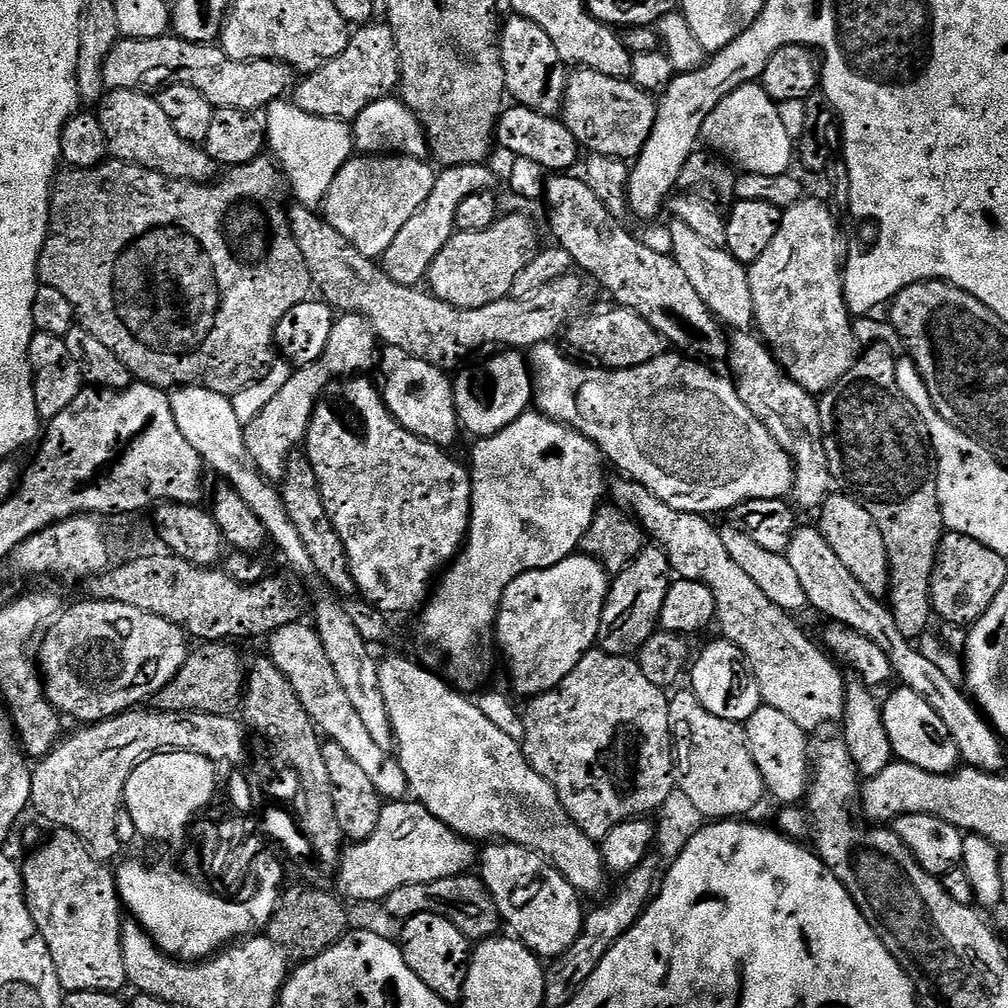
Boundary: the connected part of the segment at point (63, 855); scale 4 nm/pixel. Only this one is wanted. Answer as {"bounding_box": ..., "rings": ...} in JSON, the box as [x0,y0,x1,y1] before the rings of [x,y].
{"bounding_box":[22,828,128,994],"rings":[[[56,828],[55,831],[53,831],[53,836],[50,837],[50,835],[37,847],[33,847],[31,851],[28,852],[28,861],[23,861],[22,864],[22,871],[24,873],[24,899],[28,901],[28,909],[30,910],[30,914],[34,918],[34,922],[38,926],[38,930],[42,934],[42,938],[46,942],[46,946],[50,950],[50,954],[54,958],[54,966],[58,970],[58,978],[60,979],[60,985],[64,987],[65,993],[70,992],[115,992],[117,994],[123,993],[123,988],[126,988],[126,985],[128,984],[128,975],[126,974],[126,962],[124,961],[124,958],[122,956],[122,934],[120,933],[121,927],[122,927],[122,919],[120,920],[120,912],[122,913],[122,901],[120,898],[120,892],[118,889],[116,889],[116,878],[113,872],[113,869],[111,868],[105,861],[101,860],[99,856],[96,855],[95,852],[92,851],[91,848],[88,847],[85,839],[83,836],[80,835],[78,832],[72,831],[71,828]]]}

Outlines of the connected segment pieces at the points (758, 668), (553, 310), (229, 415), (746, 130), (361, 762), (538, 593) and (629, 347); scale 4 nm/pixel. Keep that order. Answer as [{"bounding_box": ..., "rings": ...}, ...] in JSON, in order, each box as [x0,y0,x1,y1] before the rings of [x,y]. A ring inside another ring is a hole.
[{"bounding_box":[610,478,848,734],"rings":[[[616,478],[620,480],[611,481],[610,496],[619,508],[630,510],[632,515],[643,525],[645,533],[652,536],[657,545],[664,549],[668,556],[668,564],[673,573],[679,579],[701,580],[712,589],[716,598],[716,617],[718,625],[722,631],[723,639],[729,640],[744,655],[748,661],[748,667],[756,676],[756,681],[760,687],[760,699],[765,704],[774,706],[774,710],[782,710],[782,714],[787,714],[806,734],[812,734],[815,728],[824,728],[827,724],[843,721],[844,707],[848,690],[846,679],[839,672],[837,661],[819,643],[816,644],[796,625],[797,617],[788,612],[782,606],[770,602],[762,590],[754,582],[754,578],[749,578],[746,570],[730,558],[730,550],[726,550],[726,542],[722,542],[720,528],[712,525],[707,515],[699,512],[683,512],[674,510],[662,498],[658,498],[655,492],[651,492],[647,486],[631,478]]]},{"bounding_box":[288,203,584,370],"rings":[[[293,203],[288,208],[288,221],[294,242],[298,242],[302,258],[306,258],[312,287],[324,303],[341,313],[357,312],[372,323],[372,329],[387,347],[406,350],[406,354],[445,370],[455,369],[464,362],[459,360],[466,359],[471,352],[487,344],[528,350],[535,344],[555,341],[584,296],[581,277],[569,274],[554,278],[554,282],[546,282],[546,286],[533,296],[505,298],[490,302],[490,306],[459,308],[450,302],[442,302],[423,287],[402,286],[394,282],[373,257],[362,254],[342,238],[342,234],[338,234],[338,230],[334,230],[317,209]]]},{"bounding_box":[171,386,313,574],"rings":[[[191,386],[177,387],[171,397],[174,416],[186,442],[190,442],[190,446],[198,450],[201,460],[211,471],[213,468],[223,481],[238,490],[238,494],[242,494],[246,506],[250,506],[250,510],[258,514],[262,526],[268,531],[269,539],[274,544],[276,542],[281,554],[297,568],[293,569],[300,574],[311,573],[313,567],[310,554],[306,554],[306,546],[302,546],[298,530],[294,527],[294,522],[290,522],[290,514],[286,514],[279,487],[267,480],[254,462],[244,437],[245,421],[240,419],[240,413],[236,411],[231,399],[222,392]]]},{"bounding_box":[700,83,794,175],"rings":[[[759,83],[747,84],[734,90],[729,96],[725,96],[722,102],[718,102],[718,106],[714,106],[712,113],[706,118],[700,131],[703,143],[713,153],[719,154],[729,164],[739,169],[741,173],[764,175],[787,173],[792,168],[791,164],[794,164],[794,141],[790,138],[790,134],[786,134],[782,121],[778,118],[776,106],[777,101],[771,100]]]},{"bounding_box":[267,623,410,802],"rings":[[[304,623],[287,624],[276,629],[267,637],[267,655],[284,671],[290,686],[294,686],[294,694],[298,694],[298,702],[302,702],[306,714],[310,714],[317,729],[328,740],[338,742],[338,746],[342,746],[342,750],[346,750],[346,754],[350,754],[350,758],[358,762],[358,766],[370,777],[370,782],[374,782],[376,793],[388,802],[405,799],[410,789],[399,759],[384,752],[382,746],[378,746],[374,738],[370,738],[358,710],[354,710],[350,698],[346,698],[346,690],[342,688],[342,682],[338,680],[338,674],[330,664],[322,638],[311,623]]]},{"bounding_box":[495,554,610,698],"rings":[[[573,554],[557,564],[530,570],[506,586],[500,613],[496,615],[495,635],[499,647],[500,644],[504,647],[508,672],[512,675],[517,697],[531,698],[549,692],[558,686],[558,682],[562,682],[562,678],[566,678],[566,674],[570,674],[570,670],[574,670],[574,666],[578,666],[587,652],[593,651],[609,587],[610,576],[604,571],[603,565],[583,554]]]},{"bounding_box":[566,306,662,368],"rings":[[[612,306],[609,312],[596,312],[593,316],[586,317],[585,320],[575,320],[573,319],[566,328],[569,344],[567,344],[567,347],[569,349],[571,349],[570,347],[577,348],[578,351],[593,356],[596,359],[593,361],[599,362],[601,365],[609,368],[633,368],[639,364],[645,364],[654,359],[655,356],[661,355],[662,341],[660,335],[656,333],[654,326],[650,326],[650,322],[646,322],[646,318],[639,316],[634,310]]]}]

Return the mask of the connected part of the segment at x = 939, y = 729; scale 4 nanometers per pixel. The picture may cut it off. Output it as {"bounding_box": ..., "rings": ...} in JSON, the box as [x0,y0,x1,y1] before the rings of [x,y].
{"bounding_box":[883,687,961,776],"rings":[[[897,687],[897,692],[887,701],[883,701],[884,725],[886,734],[890,734],[892,755],[901,764],[918,766],[918,770],[926,770],[934,774],[947,776],[957,771],[961,763],[960,751],[954,742],[954,734],[946,727],[946,722],[938,718],[938,710],[926,702],[922,694],[913,688]]]}

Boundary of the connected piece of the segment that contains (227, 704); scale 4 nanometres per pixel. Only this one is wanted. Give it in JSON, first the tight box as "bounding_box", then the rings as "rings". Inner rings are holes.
{"bounding_box":[150,640,246,716],"rings":[[[210,640],[193,647],[188,660],[166,686],[152,697],[150,704],[158,712],[201,712],[219,716],[236,716],[243,709],[246,691],[246,664],[240,661],[237,645]]]}

